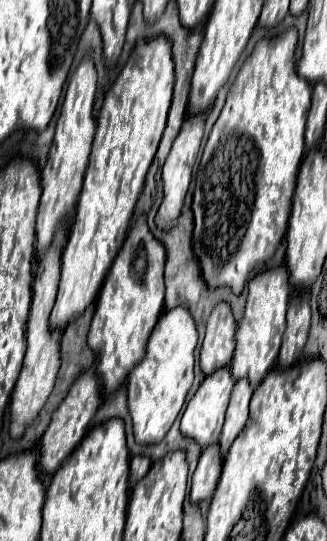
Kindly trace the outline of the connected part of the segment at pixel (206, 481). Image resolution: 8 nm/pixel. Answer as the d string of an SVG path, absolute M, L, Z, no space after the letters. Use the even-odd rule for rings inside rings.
M210 444L208 448L202 450L198 466L192 474L192 484L190 484L190 500L198 504L200 500L210 500L218 478L222 472L222 456L218 452L218 444Z

